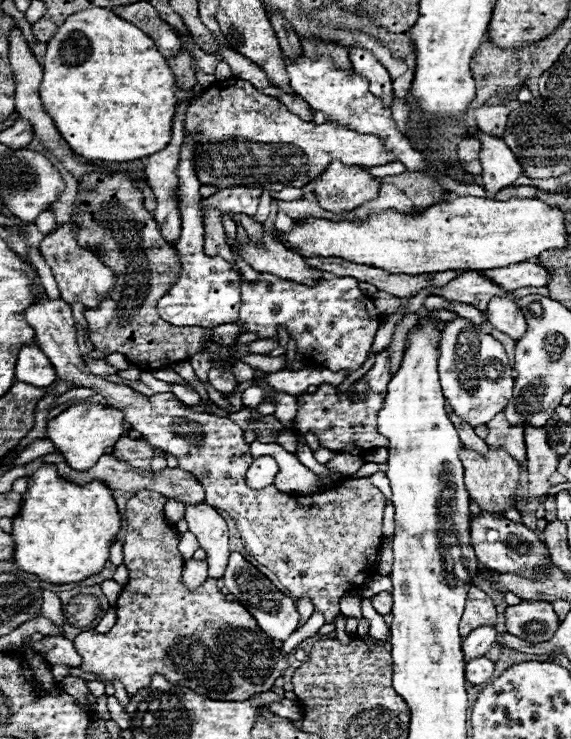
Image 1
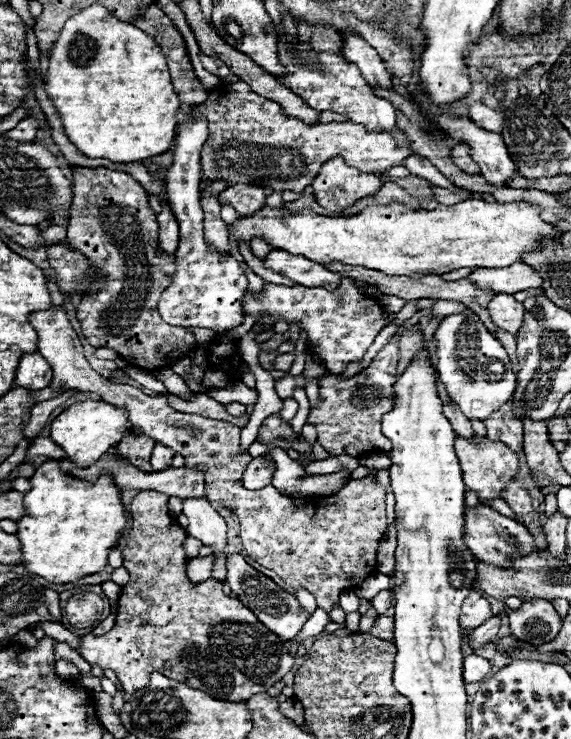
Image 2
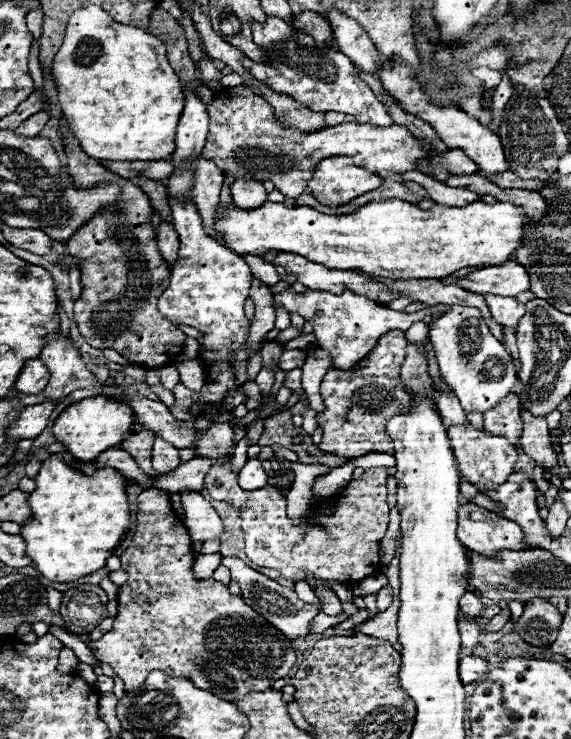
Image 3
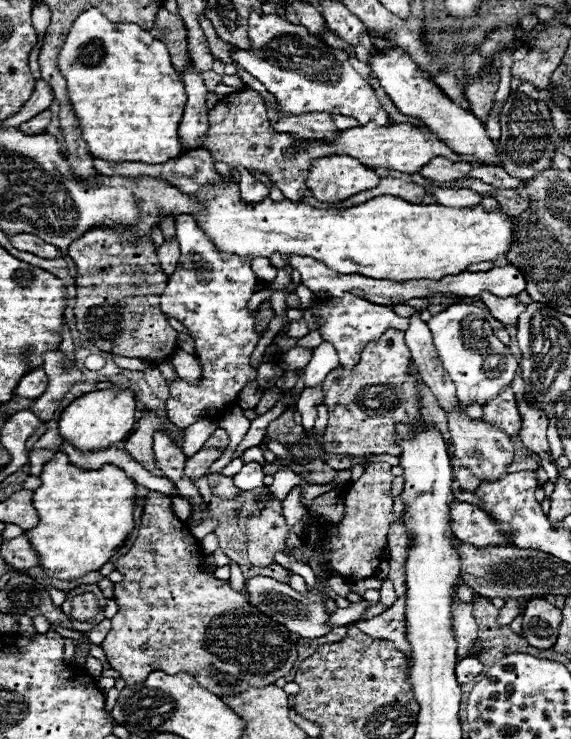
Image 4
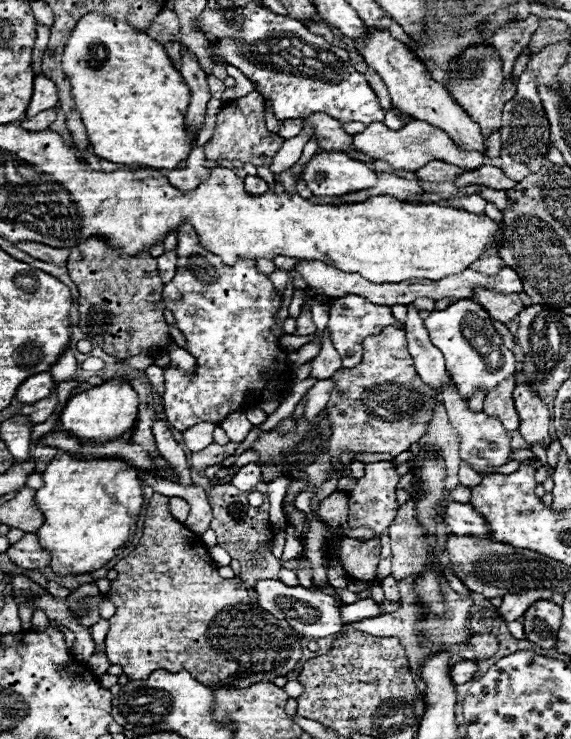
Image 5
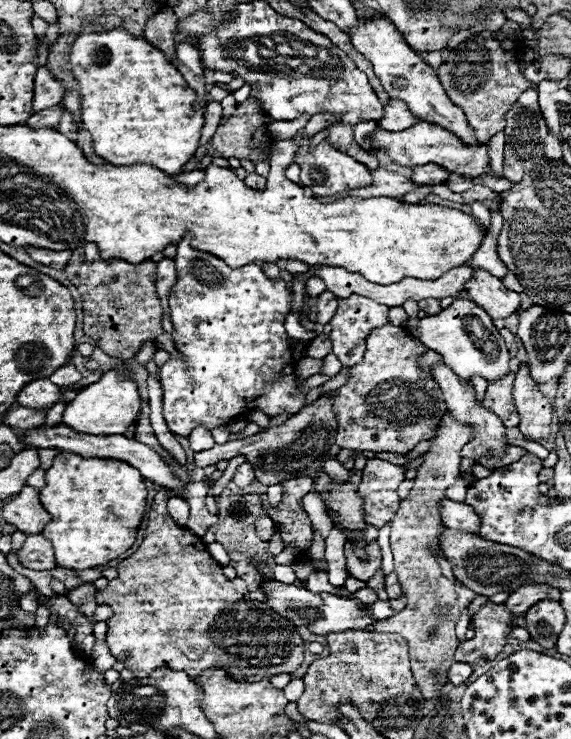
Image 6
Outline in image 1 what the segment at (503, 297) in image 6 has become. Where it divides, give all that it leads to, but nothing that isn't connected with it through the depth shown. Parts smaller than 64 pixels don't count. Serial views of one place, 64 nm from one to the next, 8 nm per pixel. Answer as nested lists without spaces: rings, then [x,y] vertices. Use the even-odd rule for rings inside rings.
[[[492,298],[488,302],[488,322],[508,334],[512,340],[520,340],[526,332],[526,320],[522,310],[516,306],[516,302],[512,298]]]

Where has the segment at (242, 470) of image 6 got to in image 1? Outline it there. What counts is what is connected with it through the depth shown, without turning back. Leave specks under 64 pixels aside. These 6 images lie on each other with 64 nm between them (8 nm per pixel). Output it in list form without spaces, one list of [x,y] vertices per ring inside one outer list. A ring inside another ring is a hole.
[[[260,456],[252,462],[252,466],[248,468],[246,474],[246,484],[254,490],[260,490],[264,486],[270,486],[274,476],[278,472],[278,464],[272,456]]]

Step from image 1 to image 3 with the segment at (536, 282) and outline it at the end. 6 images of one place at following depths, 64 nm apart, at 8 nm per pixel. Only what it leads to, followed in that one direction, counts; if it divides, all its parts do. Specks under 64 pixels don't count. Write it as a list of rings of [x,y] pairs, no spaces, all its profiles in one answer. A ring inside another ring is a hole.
[[[518,262],[504,266],[488,266],[474,270],[464,278],[444,278],[444,284],[458,284],[470,292],[480,294],[498,294],[498,296],[516,296],[524,290],[530,290],[530,276],[526,268]]]

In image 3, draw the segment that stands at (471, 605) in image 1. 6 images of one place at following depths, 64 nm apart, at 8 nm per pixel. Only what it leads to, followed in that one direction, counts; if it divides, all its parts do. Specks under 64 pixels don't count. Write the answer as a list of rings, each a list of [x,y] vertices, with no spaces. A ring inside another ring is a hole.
[[[466,592],[466,596],[462,596],[462,600],[460,600],[460,612],[464,616],[468,616],[470,620],[478,620],[484,612],[484,604],[482,604],[480,596],[474,592]]]

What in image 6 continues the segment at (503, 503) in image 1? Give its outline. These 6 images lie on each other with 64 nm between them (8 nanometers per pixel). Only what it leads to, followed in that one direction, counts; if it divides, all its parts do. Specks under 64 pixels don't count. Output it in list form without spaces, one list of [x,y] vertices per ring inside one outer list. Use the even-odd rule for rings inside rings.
[[[438,364],[434,368],[434,380],[440,384],[442,388],[442,394],[444,394],[444,400],[448,404],[448,412],[462,424],[470,426],[474,430],[474,438],[462,448],[462,458],[472,458],[472,460],[478,460],[482,456],[504,456],[504,450],[506,450],[506,444],[504,444],[504,424],[502,420],[494,414],[494,412],[488,412],[484,406],[476,404],[476,396],[474,396],[474,388],[470,384],[464,384],[446,364]]]

